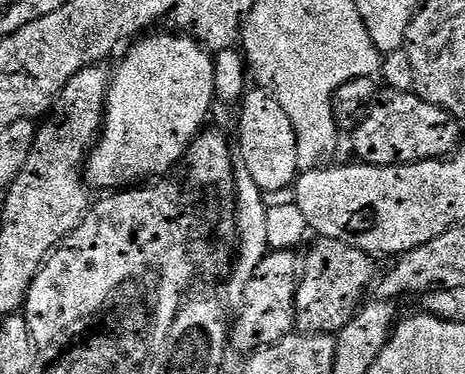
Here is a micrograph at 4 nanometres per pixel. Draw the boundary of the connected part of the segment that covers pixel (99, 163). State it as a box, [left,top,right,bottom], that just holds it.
[83,32,215,192]

